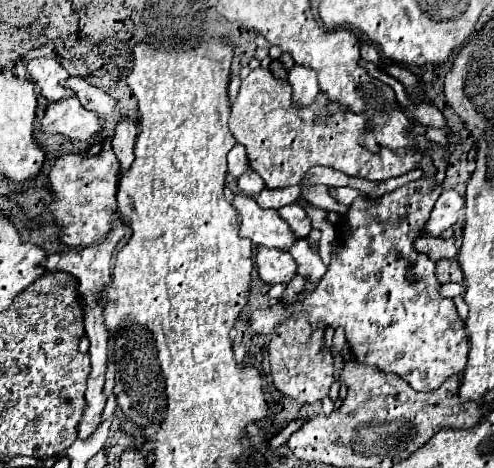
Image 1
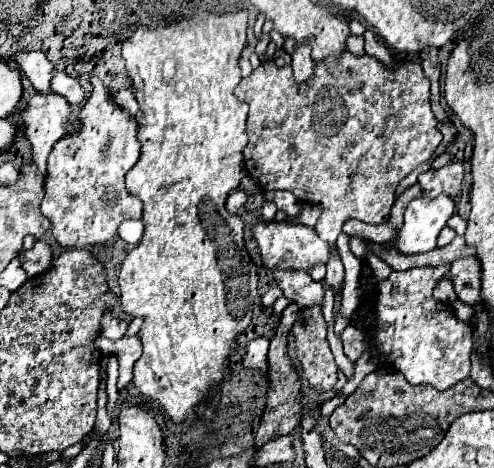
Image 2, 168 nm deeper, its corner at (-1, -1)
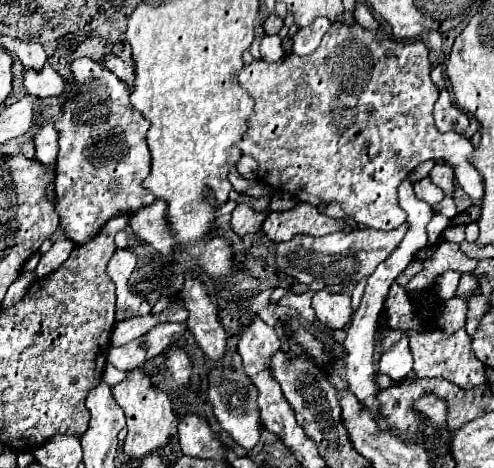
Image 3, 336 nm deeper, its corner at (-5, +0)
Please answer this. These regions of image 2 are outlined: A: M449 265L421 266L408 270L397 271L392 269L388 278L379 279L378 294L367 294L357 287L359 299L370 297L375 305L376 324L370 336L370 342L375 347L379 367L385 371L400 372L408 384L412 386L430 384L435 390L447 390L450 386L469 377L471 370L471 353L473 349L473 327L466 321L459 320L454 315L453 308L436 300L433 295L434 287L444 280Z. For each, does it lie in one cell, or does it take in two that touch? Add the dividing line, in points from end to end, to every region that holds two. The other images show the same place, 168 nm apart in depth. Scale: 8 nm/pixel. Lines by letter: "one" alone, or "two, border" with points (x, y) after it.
A: one

